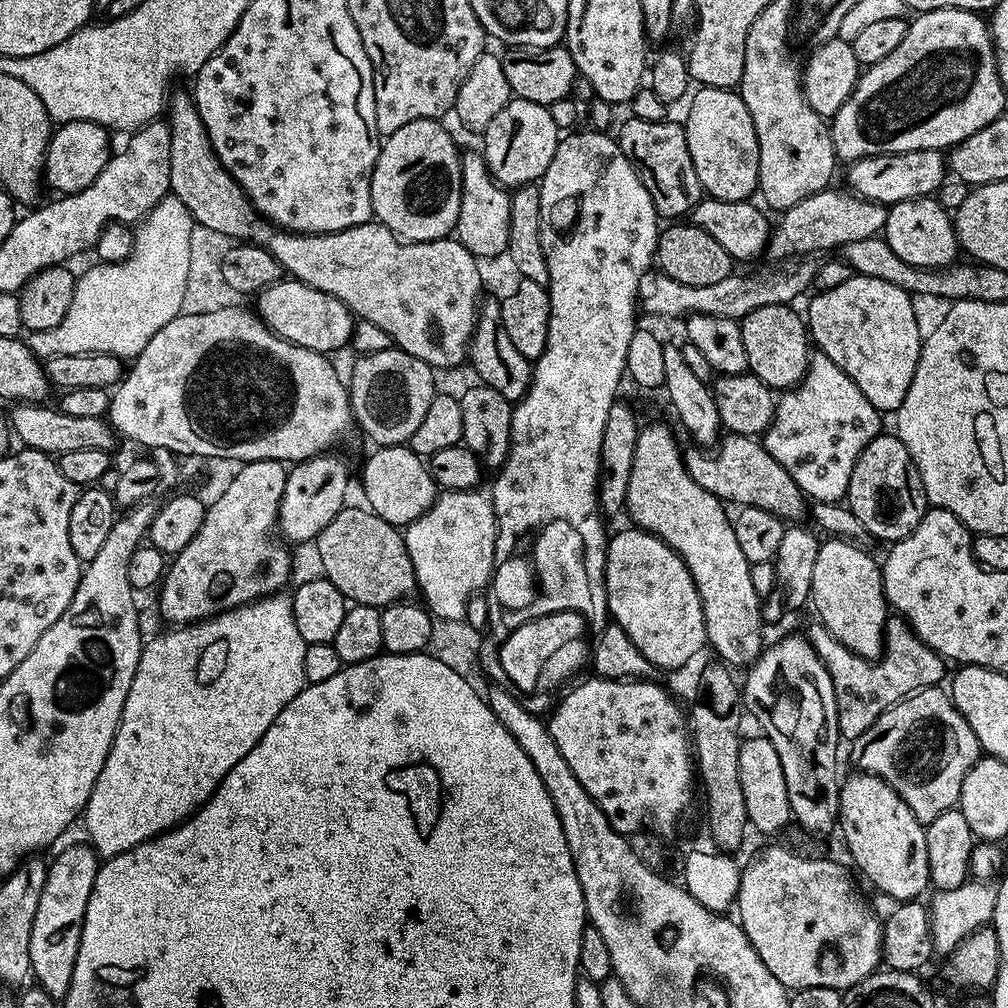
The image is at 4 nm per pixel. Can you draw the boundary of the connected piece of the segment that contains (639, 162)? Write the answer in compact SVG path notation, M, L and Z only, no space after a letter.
M628 118L628 121L620 128L618 135L620 149L626 154L626 158L634 166L638 178L642 178L642 186L650 190L650 198L654 202L657 213L661 217L684 218L691 213L692 207L702 199L702 189L698 182L698 174L694 174L694 162L690 162L690 146L686 146L686 134L683 123L672 121L672 118L665 118L658 122L646 122L635 118Z

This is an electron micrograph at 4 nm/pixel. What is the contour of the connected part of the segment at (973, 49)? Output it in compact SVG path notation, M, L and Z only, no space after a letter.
M957 8L922 12L915 19L891 54L861 71L850 98L831 116L837 161L910 150L948 150L1005 112L1006 89L998 74L989 21L979 12Z

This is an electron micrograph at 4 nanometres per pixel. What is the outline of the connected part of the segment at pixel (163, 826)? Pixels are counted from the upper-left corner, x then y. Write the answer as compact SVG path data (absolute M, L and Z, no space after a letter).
M291 595L265 596L263 600L244 604L241 608L231 608L229 612L223 612L221 616L213 616L210 620L176 626L168 631L172 632L164 632L161 636L154 637L149 644L147 641L140 649L138 670L134 674L134 682L130 682L130 694L126 694L120 725L116 731L116 741L112 743L110 754L102 766L102 774L98 774L98 782L88 799L88 807L82 813L82 824L84 820L85 826L88 827L87 839L100 858L122 854L142 842L161 836L163 832L169 832L177 824L187 820L196 809L201 808L215 794L222 778L230 770L234 770L234 766L238 766L238 762L242 762L242 758L246 758L250 750L254 750L262 734L270 730L270 722L274 722L274 718L278 718L278 714L282 714L286 705L306 686L304 663L308 645L305 644L302 634L298 634L298 622L294 622L292 613Z

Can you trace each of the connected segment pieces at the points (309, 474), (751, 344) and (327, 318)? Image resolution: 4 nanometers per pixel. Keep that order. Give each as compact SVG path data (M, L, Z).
M336 454L311 456L291 465L286 478L286 490L282 490L278 532L293 545L315 541L317 536L334 522L338 513L346 507L348 496L348 464Z
M786 304L758 306L758 310L746 314L740 321L748 372L773 390L795 388L808 369L810 333L805 317L801 313L799 316L794 309L795 307Z
M285 278L266 286L255 297L254 311L275 336L306 350L333 354L339 348L347 349L352 338L352 311L338 298L301 280Z

